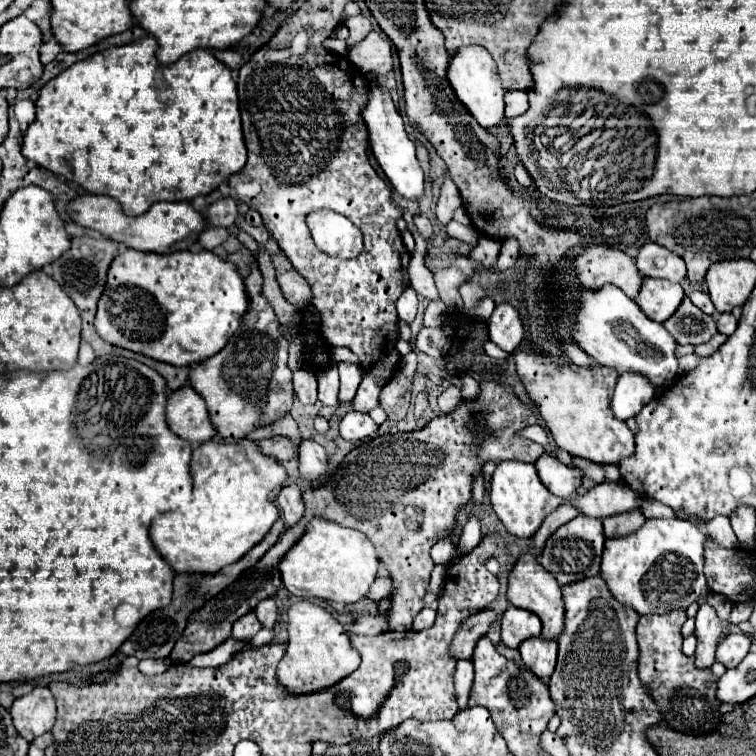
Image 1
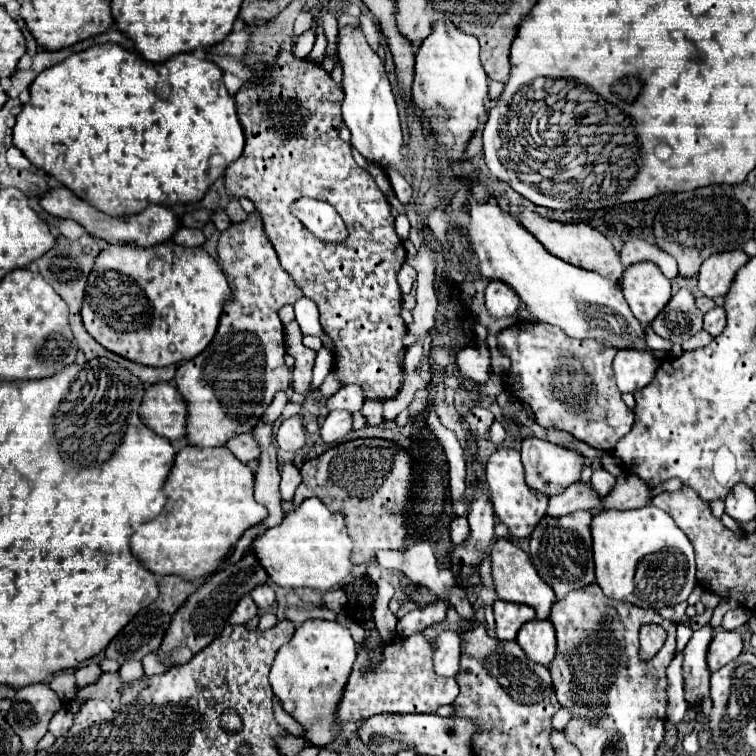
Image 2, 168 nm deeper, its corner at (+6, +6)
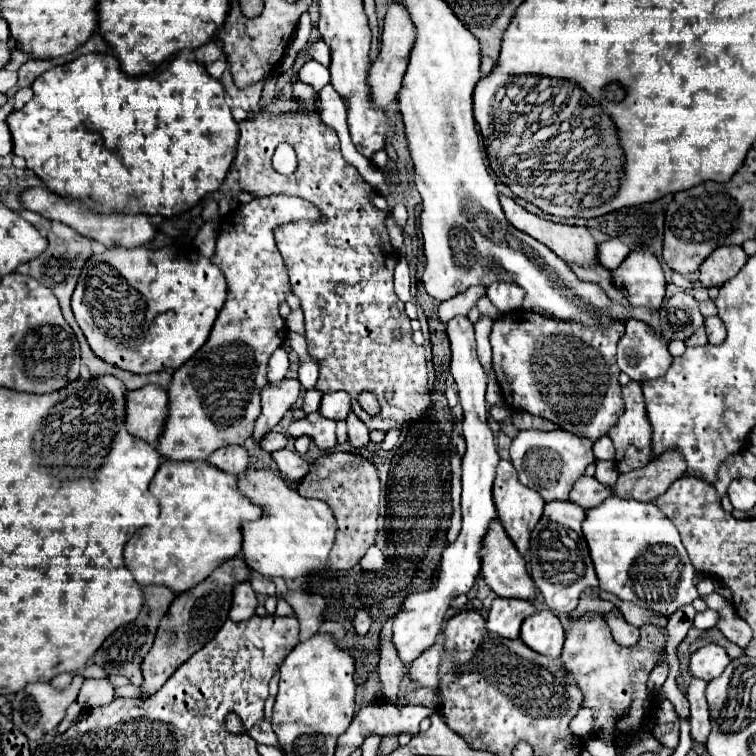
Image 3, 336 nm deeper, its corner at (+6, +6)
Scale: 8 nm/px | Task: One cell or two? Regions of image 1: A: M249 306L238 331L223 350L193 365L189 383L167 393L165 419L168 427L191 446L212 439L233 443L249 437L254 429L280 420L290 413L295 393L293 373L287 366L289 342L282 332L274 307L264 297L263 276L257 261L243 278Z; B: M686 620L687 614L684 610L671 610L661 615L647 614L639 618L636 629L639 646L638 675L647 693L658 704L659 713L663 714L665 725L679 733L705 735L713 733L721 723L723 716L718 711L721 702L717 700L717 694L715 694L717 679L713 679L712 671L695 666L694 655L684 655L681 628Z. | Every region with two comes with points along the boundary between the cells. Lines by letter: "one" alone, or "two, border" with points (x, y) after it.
A: two, border (188, 384), (201, 395), (205, 402), (209, 420), (216, 430), (217, 437)
B: one

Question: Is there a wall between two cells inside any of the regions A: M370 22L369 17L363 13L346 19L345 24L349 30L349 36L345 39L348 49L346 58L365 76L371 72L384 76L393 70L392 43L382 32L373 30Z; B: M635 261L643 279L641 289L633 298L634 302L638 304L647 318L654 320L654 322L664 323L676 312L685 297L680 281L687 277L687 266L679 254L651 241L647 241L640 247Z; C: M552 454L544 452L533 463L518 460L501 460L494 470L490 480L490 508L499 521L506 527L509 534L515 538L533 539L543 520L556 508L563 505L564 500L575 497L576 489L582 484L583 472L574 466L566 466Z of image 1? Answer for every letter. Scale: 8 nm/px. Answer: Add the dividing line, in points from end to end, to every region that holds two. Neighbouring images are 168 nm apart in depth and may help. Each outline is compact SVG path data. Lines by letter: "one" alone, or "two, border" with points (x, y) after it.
A: two, border (373, 31), (370, 31), (348, 50)
B: two, border (643, 277), (658, 277), (679, 283)
C: two, border (533, 463), (532, 465), (541, 483), (550, 492), (563, 500)

